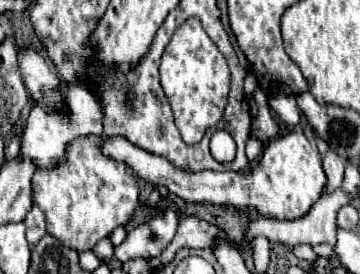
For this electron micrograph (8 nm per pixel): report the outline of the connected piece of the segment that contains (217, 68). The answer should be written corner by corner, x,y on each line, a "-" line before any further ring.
188,19
174,31
160,61
160,83
184,143
200,141
206,129
216,125
222,117
230,89
230,71
224,55
204,33
200,21

